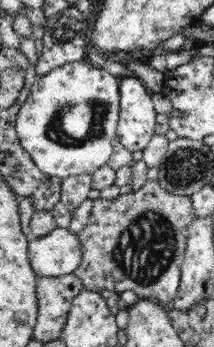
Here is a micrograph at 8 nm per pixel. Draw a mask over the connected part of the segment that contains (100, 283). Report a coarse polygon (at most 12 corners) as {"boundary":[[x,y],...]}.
{"boundary":[[190,196],[94,199],[73,272],[169,305]]}

